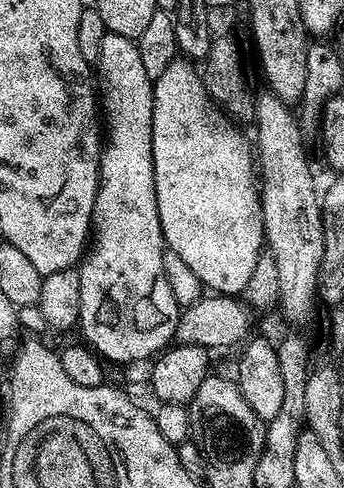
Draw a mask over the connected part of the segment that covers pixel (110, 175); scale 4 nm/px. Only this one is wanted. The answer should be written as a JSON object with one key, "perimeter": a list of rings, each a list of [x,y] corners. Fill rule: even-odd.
{"perimeter":[[[107,32],[104,43],[100,43],[96,73],[100,78],[104,144],[102,158],[98,160],[98,190],[94,200],[92,240],[84,260],[76,269],[80,281],[80,330],[86,336],[83,337],[85,344],[107,362],[146,361],[161,354],[174,341],[180,312],[172,295],[172,287],[168,287],[168,279],[164,275],[164,255],[168,250],[160,227],[152,155],[154,83],[144,71],[137,44],[131,38],[115,33]]]}

